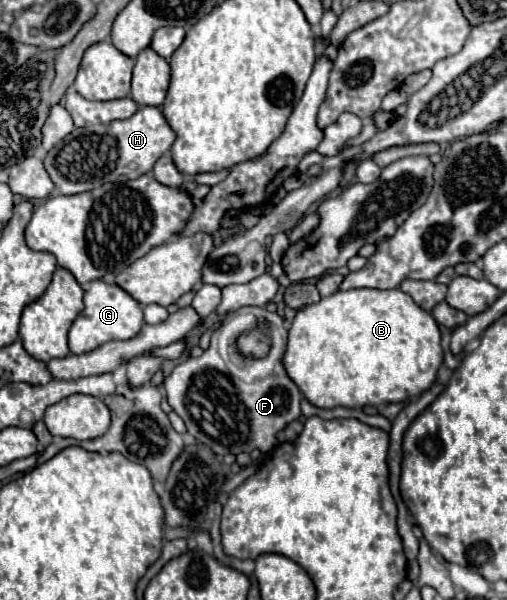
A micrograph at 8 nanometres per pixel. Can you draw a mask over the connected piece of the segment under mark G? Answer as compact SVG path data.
M92 280L92 282L88 282L86 292L84 292L84 310L74 320L70 334L68 334L70 352L72 354L86 354L88 350L96 350L96 346L102 346L104 342L134 338L142 326L144 326L142 306L128 292L124 292L116 284Z

